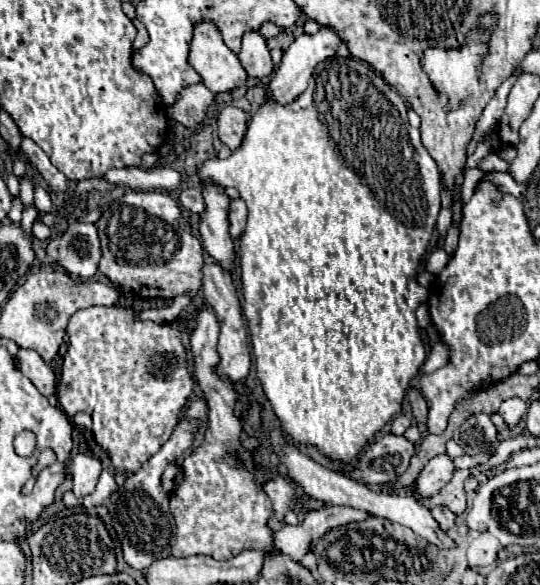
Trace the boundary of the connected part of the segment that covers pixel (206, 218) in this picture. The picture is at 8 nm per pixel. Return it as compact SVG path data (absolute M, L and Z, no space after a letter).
M211 181L201 183L203 199L205 199L205 211L201 213L201 237L205 251L221 263L223 269L233 267L233 239L229 235L229 205L231 199L225 195L225 189L221 185L215 185Z

